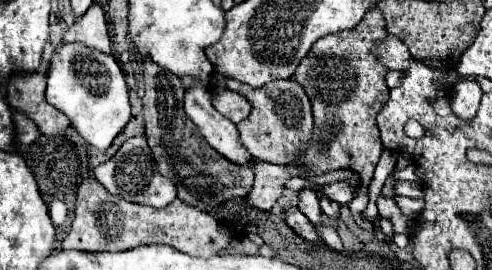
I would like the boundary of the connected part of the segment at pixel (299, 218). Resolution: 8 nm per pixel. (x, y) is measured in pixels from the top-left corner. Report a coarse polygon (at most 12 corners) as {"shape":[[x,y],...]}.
{"shape":[[287,207],[287,225],[311,243],[319,241],[315,227],[297,207]]}

